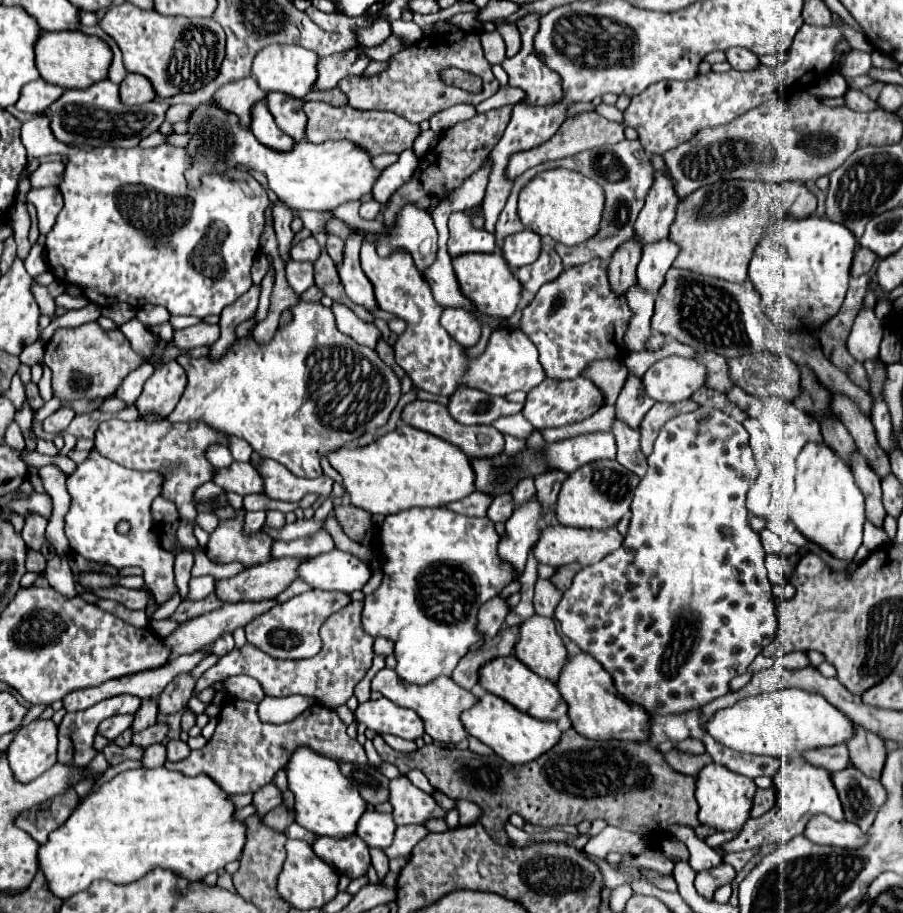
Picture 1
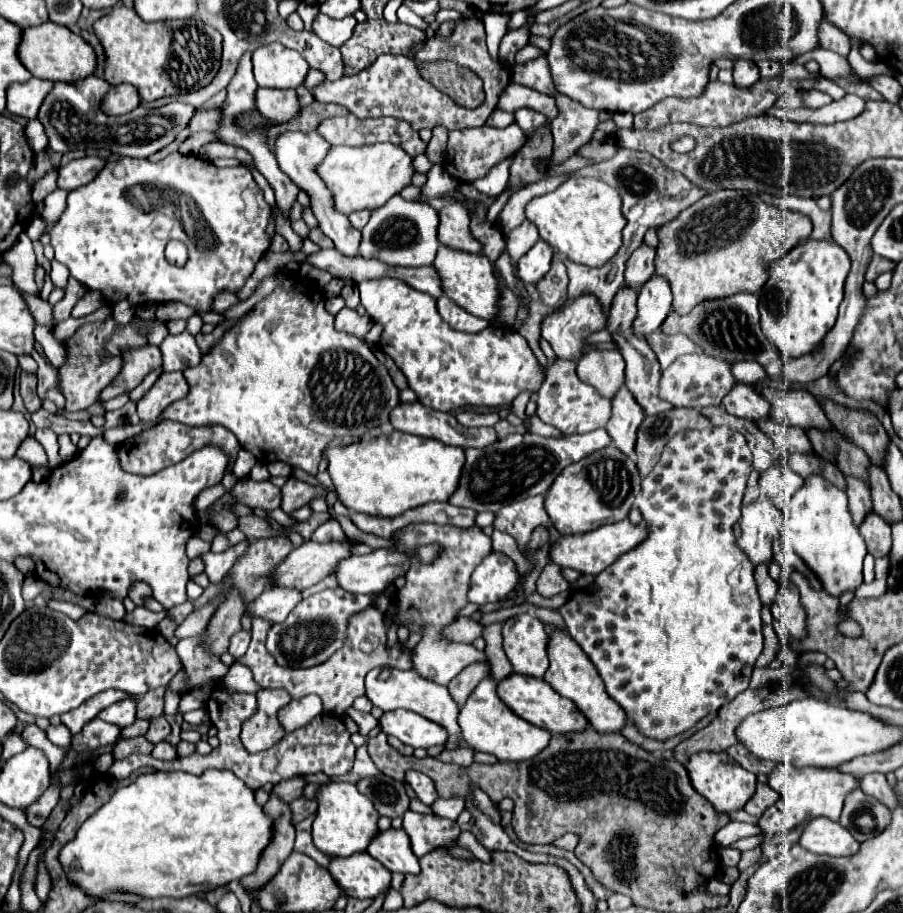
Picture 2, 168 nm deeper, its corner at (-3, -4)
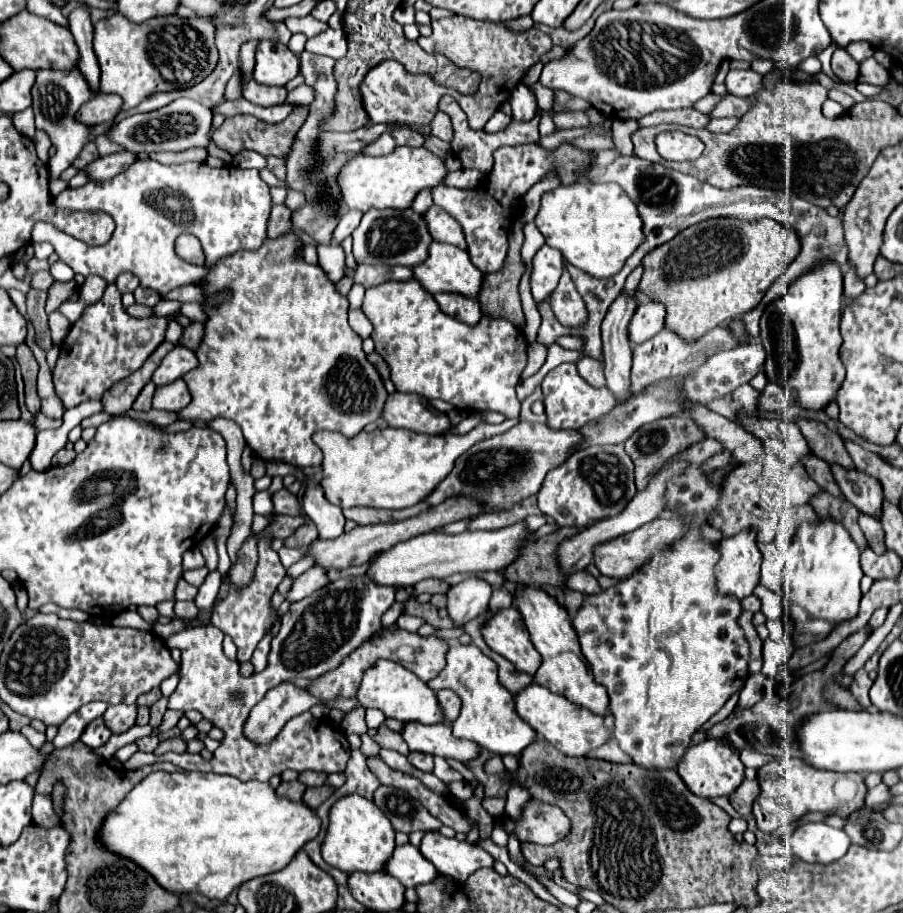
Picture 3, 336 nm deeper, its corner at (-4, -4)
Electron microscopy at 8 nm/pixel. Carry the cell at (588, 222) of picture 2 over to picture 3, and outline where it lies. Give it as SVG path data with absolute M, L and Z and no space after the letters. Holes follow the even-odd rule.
M589 180L557 186L541 198L535 226L545 236L545 244L563 252L565 260L593 278L617 274L625 260L645 240L637 206L617 184L593 184Z

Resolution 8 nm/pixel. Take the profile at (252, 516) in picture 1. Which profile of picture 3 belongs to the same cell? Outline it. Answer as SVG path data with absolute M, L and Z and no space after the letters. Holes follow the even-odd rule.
M209 572L209 576L205 578L203 586L199 588L199 594L195 598L195 604L201 612L211 610L217 594L219 594L219 586L221 586L221 574L219 572Z

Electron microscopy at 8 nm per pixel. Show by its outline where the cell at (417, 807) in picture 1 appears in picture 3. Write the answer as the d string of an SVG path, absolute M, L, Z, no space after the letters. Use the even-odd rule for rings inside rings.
M427 832L419 850L443 876L453 878L457 884L465 882L479 868L493 868L495 864L495 858L481 846L455 838L449 840L437 832Z

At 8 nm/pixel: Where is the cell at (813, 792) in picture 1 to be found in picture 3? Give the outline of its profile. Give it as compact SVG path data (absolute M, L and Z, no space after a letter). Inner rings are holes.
M789 756L775 758L773 762L761 766L757 770L757 782L761 786L761 794L753 804L753 816L757 828L767 834L773 834L779 826L799 820L807 812L837 812L841 818L847 818L851 812L863 806L863 798L867 792L863 774L817 770L803 760Z

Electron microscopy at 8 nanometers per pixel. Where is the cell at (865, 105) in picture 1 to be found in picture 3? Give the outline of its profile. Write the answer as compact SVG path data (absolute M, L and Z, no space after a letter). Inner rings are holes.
M825 100L825 104L823 104L823 114L825 114L827 118L839 118L841 114L845 114L845 108L839 106L839 104L833 102L833 100Z

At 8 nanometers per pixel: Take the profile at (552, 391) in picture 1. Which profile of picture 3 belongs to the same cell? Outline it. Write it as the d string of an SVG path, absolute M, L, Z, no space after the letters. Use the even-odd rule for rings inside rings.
M559 364L553 368L545 378L543 378L543 402L545 402L545 414L547 414L547 424L555 430L561 428L573 428L579 430L587 422L599 420L611 408L617 404L615 396L609 392L609 388L593 388L589 386L577 372L575 364Z

